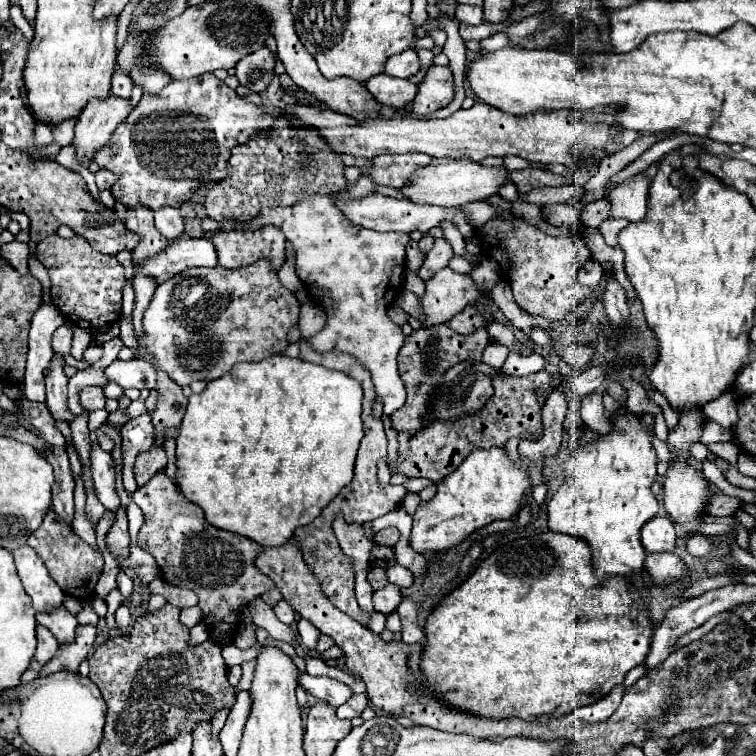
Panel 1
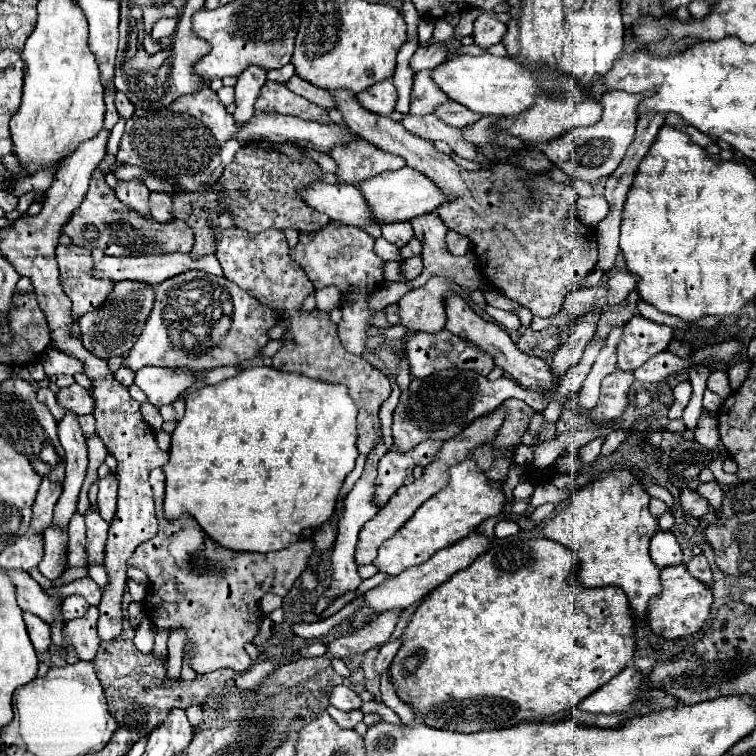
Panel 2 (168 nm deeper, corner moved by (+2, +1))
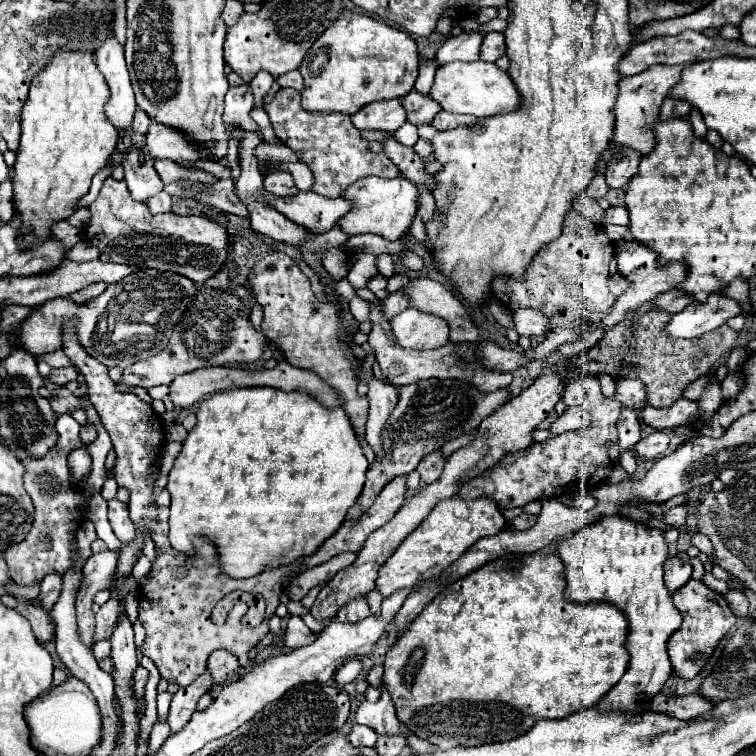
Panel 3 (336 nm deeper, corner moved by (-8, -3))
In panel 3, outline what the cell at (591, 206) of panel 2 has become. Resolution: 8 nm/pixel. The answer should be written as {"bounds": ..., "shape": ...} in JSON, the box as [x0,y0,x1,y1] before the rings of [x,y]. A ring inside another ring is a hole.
{"bounds":[602,206,628,226],"shape":[[[610,206],[604,212],[602,224],[624,224],[624,226],[628,226],[628,210],[624,206]]]}

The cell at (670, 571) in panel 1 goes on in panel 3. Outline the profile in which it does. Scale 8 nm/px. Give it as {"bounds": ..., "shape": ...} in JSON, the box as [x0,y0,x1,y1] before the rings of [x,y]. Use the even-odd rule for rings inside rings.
{"bounds":[668,580,736,678],"shape":[[[688,580],[684,588],[678,588],[672,594],[672,600],[682,614],[682,626],[668,640],[670,662],[672,662],[674,672],[680,678],[694,678],[702,670],[702,666],[708,662],[708,658],[712,656],[722,636],[734,626],[736,616],[728,608],[724,596],[722,594],[718,596],[714,590],[704,586],[700,580]]]}

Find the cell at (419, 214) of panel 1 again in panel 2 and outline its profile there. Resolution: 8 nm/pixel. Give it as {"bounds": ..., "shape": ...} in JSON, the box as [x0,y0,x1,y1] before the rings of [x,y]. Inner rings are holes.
{"bounds":[298,182,372,226],"shape":[[[316,182],[300,190],[298,196],[310,208],[330,216],[330,220],[340,220],[350,226],[372,224],[370,208],[356,186]]]}

